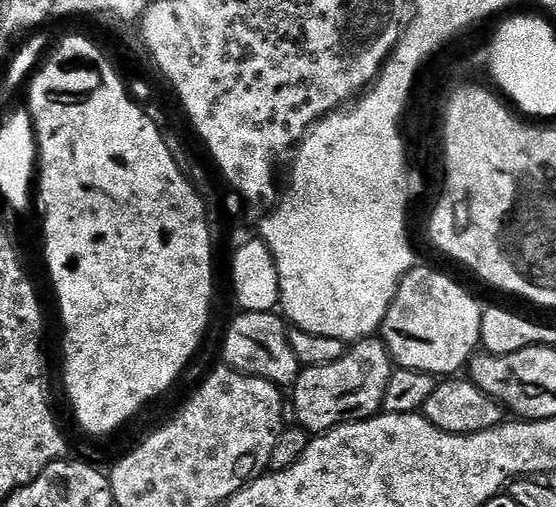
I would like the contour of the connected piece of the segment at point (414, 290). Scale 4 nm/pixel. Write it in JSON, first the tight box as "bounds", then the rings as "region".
{"bounds":[380,264,482,376],"region":[[[422,264],[409,270],[398,286],[396,296],[382,321],[380,337],[386,343],[391,359],[403,370],[419,370],[435,376],[454,376],[467,365],[482,345],[482,311],[480,304],[462,286],[457,286],[446,274],[429,270]]]}

